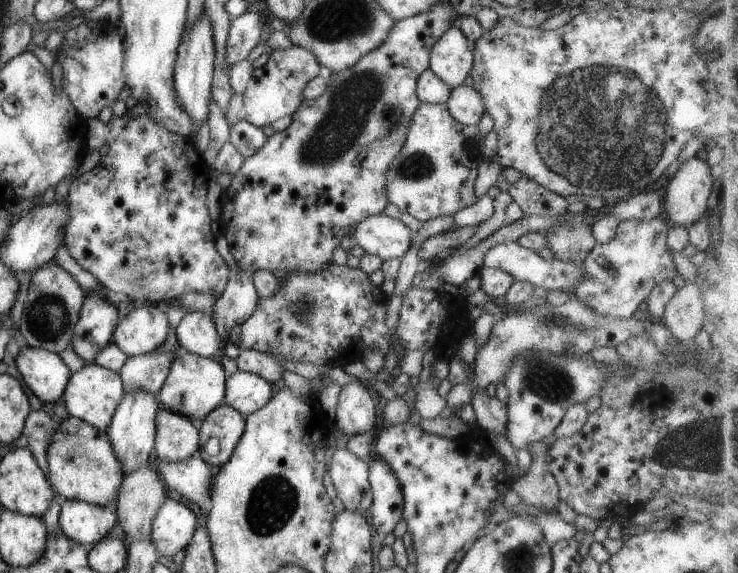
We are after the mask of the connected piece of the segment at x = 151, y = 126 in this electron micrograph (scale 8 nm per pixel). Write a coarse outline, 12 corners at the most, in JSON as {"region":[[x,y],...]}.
{"region":[[113,116],[63,239],[137,304],[231,269],[190,136]]}

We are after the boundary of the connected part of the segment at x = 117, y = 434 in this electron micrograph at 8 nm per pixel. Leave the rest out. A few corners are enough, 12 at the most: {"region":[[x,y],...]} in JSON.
{"region":[[124,390],[107,429],[125,476],[150,460],[156,395]]}

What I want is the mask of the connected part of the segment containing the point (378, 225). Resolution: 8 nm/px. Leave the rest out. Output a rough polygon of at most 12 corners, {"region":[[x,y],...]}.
{"region":[[385,213],[362,220],[352,237],[367,254],[402,258],[410,228]]}

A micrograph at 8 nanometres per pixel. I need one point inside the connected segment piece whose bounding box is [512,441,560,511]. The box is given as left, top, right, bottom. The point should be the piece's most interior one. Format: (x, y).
(537, 486)

